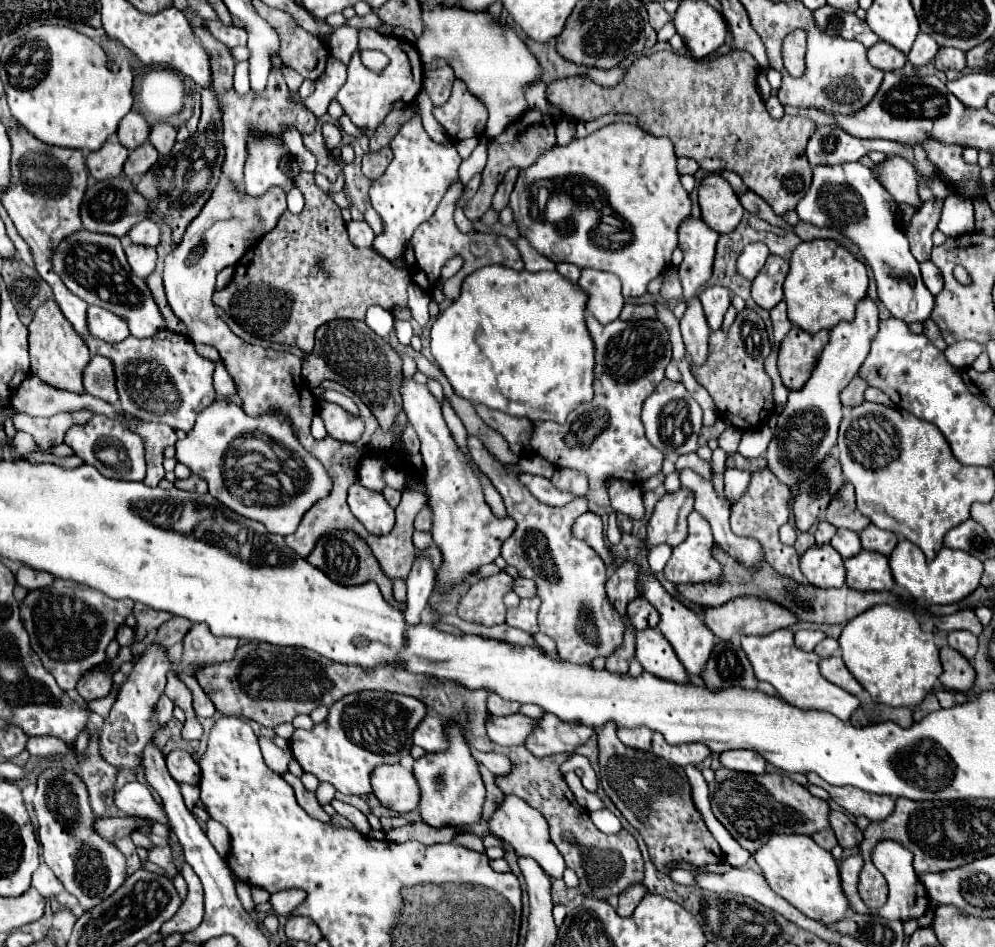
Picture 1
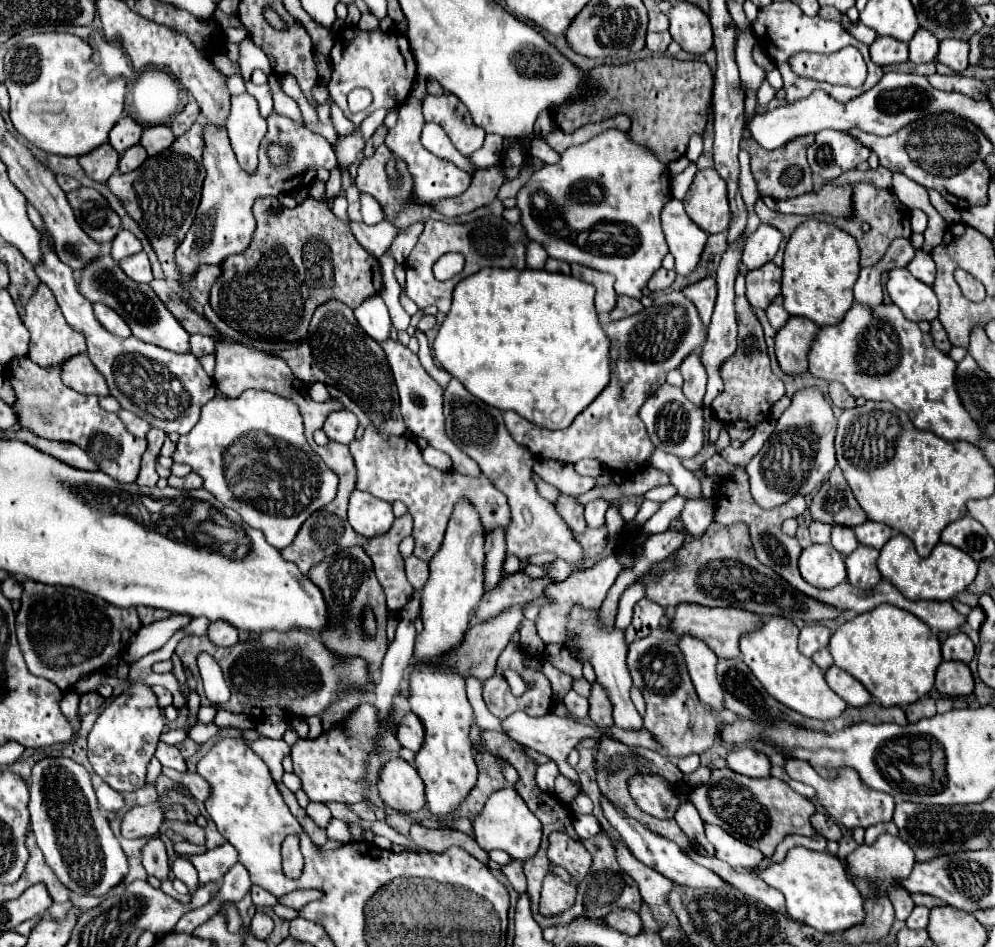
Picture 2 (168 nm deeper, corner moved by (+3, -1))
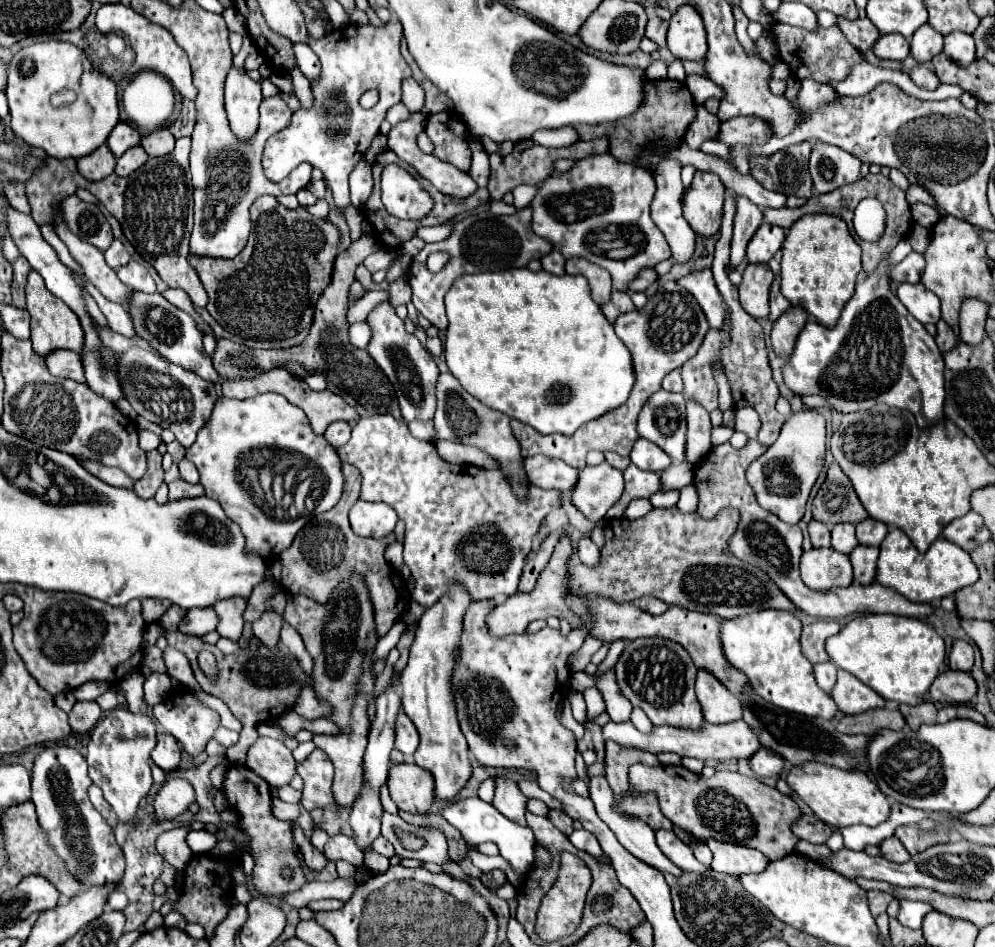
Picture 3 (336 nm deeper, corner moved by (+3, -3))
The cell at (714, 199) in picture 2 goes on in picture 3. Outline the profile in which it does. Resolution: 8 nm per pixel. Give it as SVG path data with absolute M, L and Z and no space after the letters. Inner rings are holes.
M696 171L692 185L684 193L684 217L686 217L686 221L690 223L690 227L694 229L696 235L712 237L712 235L716 235L720 231L724 193L726 193L726 187L720 183L720 179L716 179L716 175Z

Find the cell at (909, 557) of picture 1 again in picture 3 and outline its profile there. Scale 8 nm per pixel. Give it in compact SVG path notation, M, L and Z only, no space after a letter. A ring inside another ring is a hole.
M890 529L884 543L880 545L876 581L900 591L900 595L912 599L914 603L930 603L934 599L948 597L958 589L976 583L976 579L978 571L970 555L958 545L948 543L946 539L936 539L936 543L932 543L932 547L924 555L920 555L916 547L912 547L912 541L904 535L904 531Z

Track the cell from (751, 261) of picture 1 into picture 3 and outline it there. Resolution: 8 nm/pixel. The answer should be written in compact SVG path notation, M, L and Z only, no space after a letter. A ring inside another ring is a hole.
M762 223L760 229L754 233L754 237L748 243L748 249L746 249L748 261L750 263L768 263L774 257L774 253L782 247L784 237L786 237L784 229Z

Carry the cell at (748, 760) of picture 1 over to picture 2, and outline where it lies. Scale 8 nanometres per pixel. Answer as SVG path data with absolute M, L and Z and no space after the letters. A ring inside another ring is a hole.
M734 749L728 753L728 767L748 777L768 777L770 759L756 749Z

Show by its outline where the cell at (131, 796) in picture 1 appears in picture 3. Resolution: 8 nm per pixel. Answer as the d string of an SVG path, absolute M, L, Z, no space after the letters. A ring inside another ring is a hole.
M92 785L90 789L88 789L88 795L90 795L90 801L92 801L92 805L100 811L100 813L104 813L104 817L110 813L110 807L108 807L108 803L106 803L106 799L104 799L104 795L102 795L102 791L100 791L100 787L96 787L96 785Z

